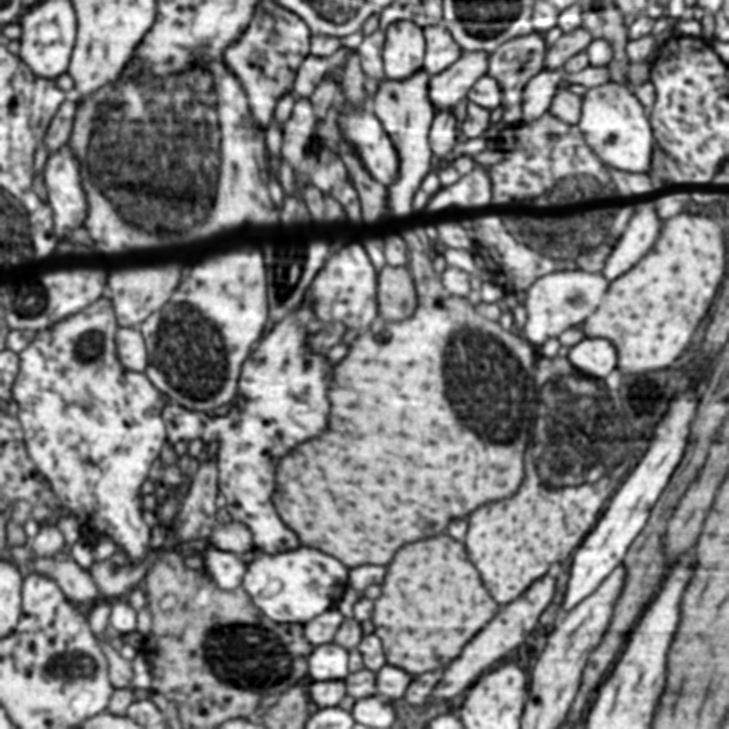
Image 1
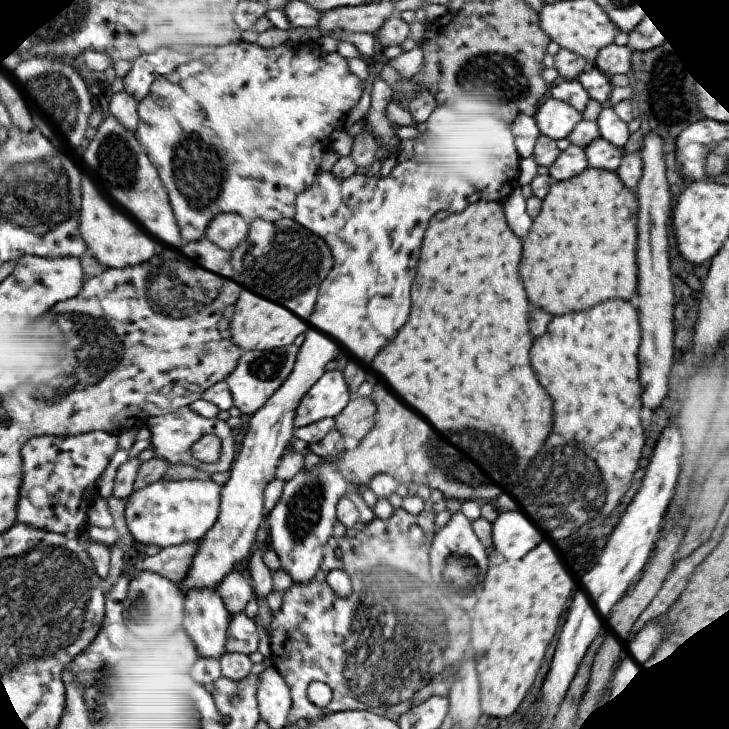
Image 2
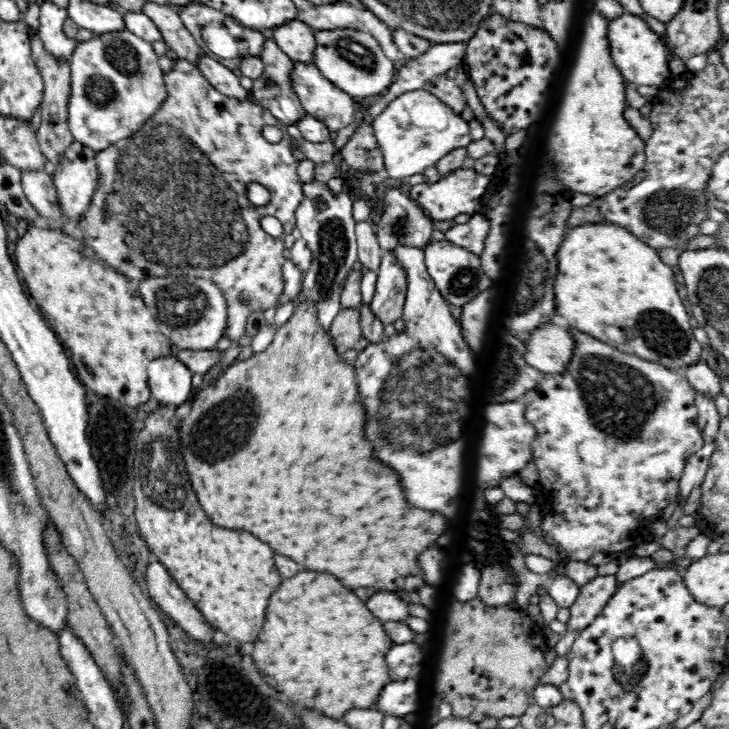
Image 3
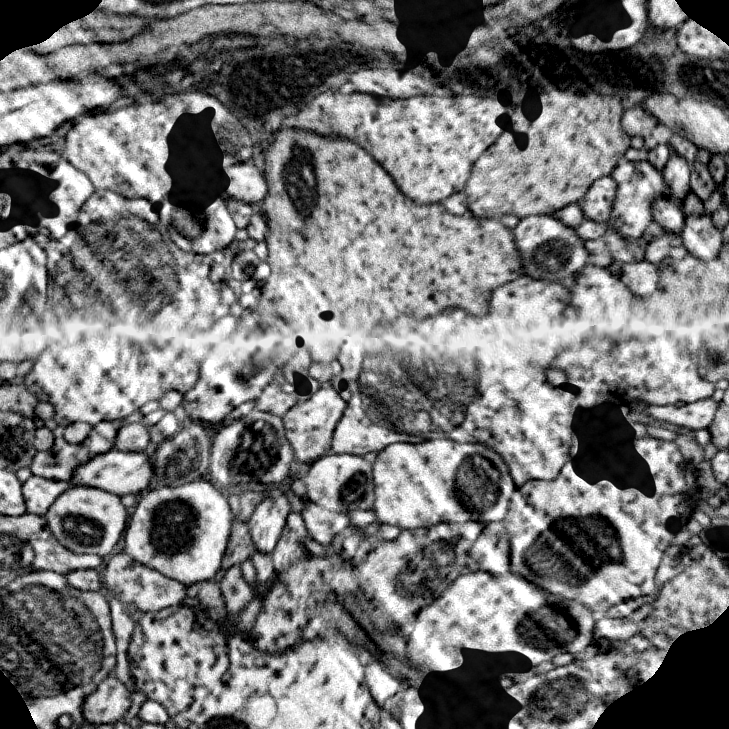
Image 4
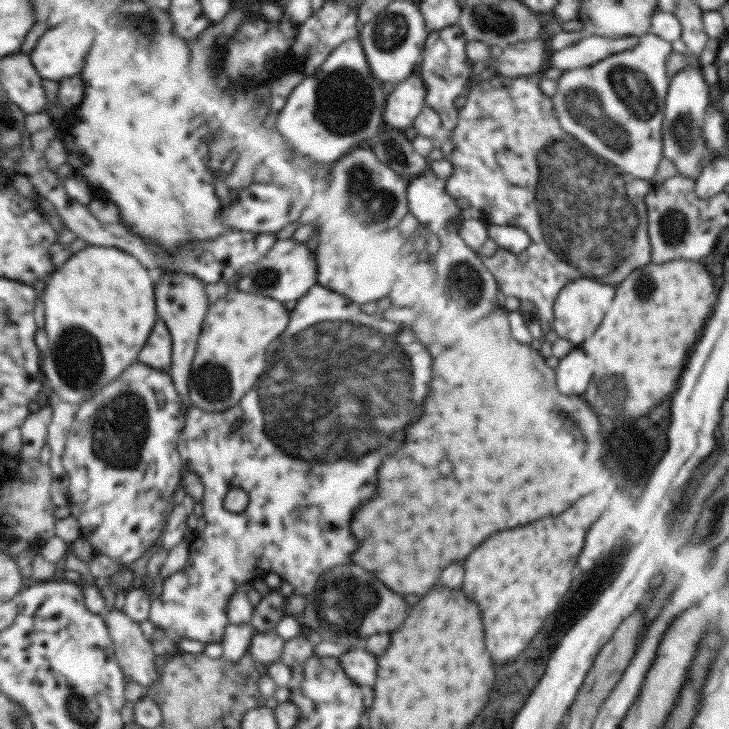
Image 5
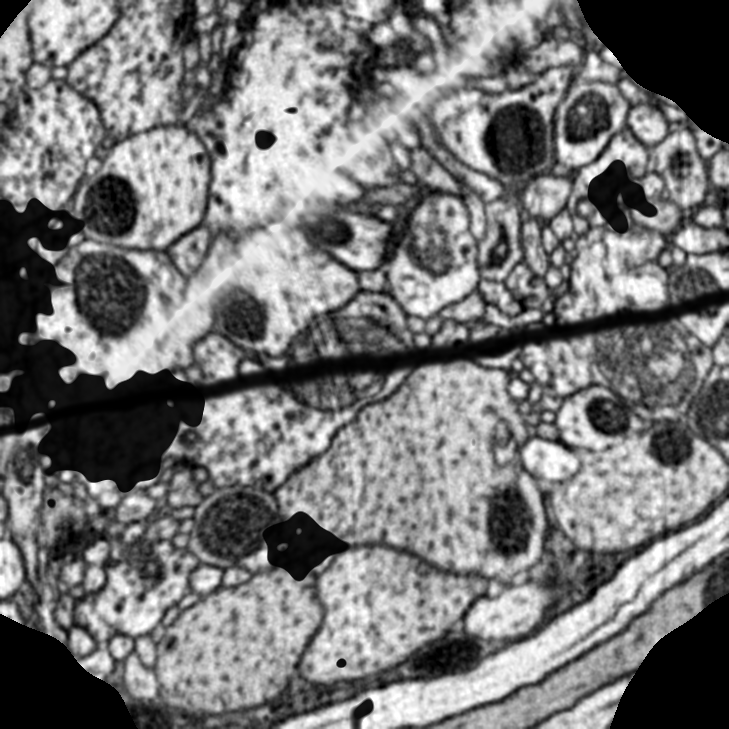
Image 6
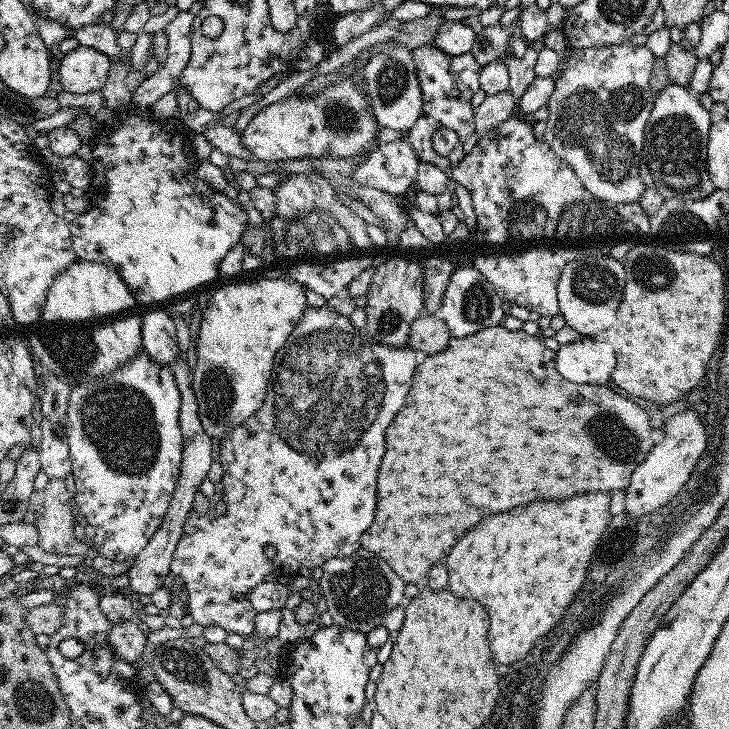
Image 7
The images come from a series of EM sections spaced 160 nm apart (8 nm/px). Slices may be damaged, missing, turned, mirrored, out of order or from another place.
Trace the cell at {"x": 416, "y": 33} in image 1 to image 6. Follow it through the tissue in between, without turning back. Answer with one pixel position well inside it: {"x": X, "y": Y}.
{"x": 589, "y": 119}

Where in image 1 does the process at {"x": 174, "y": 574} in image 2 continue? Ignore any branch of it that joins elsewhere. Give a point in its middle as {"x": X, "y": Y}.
{"x": 372, "y": 54}

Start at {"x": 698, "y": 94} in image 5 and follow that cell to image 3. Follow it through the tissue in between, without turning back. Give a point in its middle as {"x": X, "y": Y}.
{"x": 52, "y": 18}

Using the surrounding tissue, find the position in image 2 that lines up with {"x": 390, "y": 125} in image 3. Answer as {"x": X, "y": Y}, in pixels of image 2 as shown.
{"x": 177, "y": 529}

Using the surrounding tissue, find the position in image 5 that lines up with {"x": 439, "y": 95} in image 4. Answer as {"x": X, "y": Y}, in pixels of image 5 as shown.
{"x": 552, "y": 598}

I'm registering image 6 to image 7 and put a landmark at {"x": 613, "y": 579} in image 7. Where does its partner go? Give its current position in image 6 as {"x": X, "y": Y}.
{"x": 440, "y": 681}

